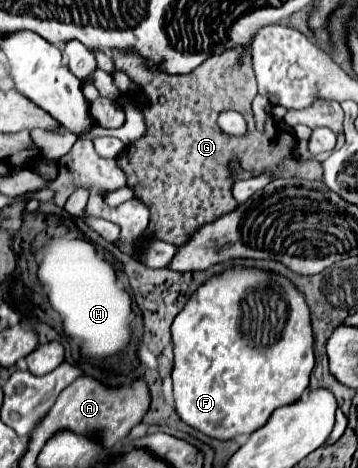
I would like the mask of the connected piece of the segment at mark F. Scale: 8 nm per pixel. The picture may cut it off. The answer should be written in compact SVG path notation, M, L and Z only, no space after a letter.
M228 268L206 280L172 324L174 400L180 418L216 440L234 440L262 428L280 406L298 402L314 368L310 312L304 296L278 274L254 268Z

